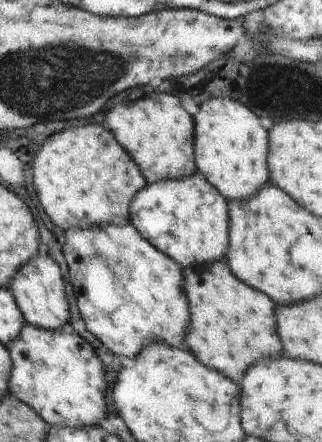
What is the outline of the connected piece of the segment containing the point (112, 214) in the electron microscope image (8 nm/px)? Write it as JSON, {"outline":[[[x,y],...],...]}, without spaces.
{"outline":[[[98,123],[52,133],[32,161],[31,176],[44,211],[54,225],[64,230],[90,225],[129,225],[130,203],[147,183],[111,131]]]}

